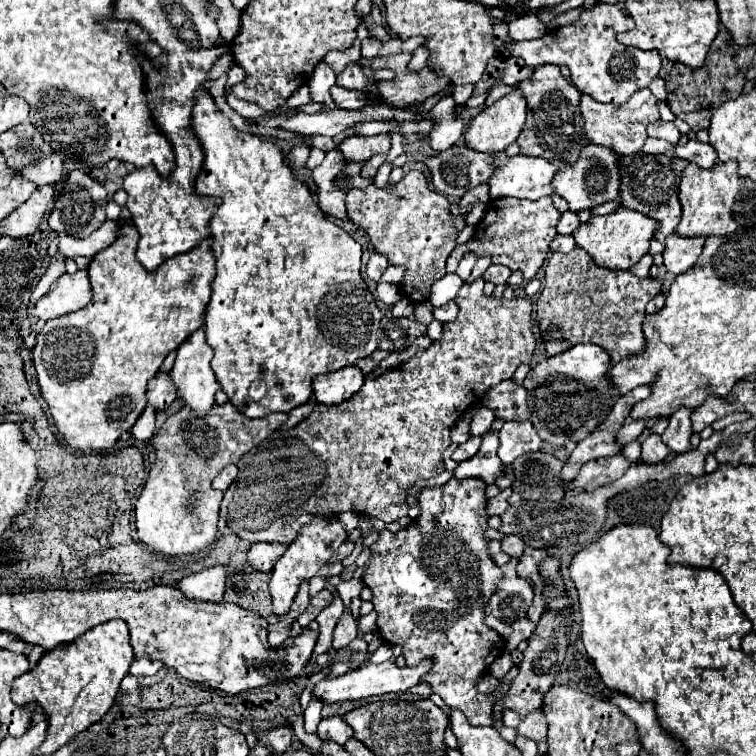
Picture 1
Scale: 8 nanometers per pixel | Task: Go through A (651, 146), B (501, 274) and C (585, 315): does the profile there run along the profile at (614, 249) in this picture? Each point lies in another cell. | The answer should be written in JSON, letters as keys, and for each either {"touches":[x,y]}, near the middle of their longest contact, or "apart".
{"A":"apart","B":"apart","C":{"touches":[599,265]}}

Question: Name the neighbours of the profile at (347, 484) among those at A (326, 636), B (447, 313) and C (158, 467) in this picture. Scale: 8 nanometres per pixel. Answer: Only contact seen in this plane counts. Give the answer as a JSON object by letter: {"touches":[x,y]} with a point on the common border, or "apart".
{"A":"apart","B":{"touches":[456,314]},"C":{"touches":[256,446]}}

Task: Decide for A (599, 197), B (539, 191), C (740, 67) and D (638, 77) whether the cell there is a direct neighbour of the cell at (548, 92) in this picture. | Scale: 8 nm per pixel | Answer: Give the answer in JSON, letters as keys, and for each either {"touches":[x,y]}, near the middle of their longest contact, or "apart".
{"A":{"touches":[578,158]},"B":{"touches":[540,157]},"C":"apart","D":{"touches":[547,64]}}

